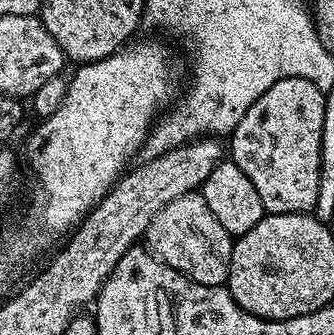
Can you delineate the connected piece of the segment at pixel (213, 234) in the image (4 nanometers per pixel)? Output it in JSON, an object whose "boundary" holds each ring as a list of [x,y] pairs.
{"boundary":[[[199,190],[167,203],[158,213],[158,217],[150,221],[143,242],[157,259],[196,283],[207,287],[223,287],[228,282],[234,237],[226,233],[218,217],[210,213],[210,205],[206,205]]]}

